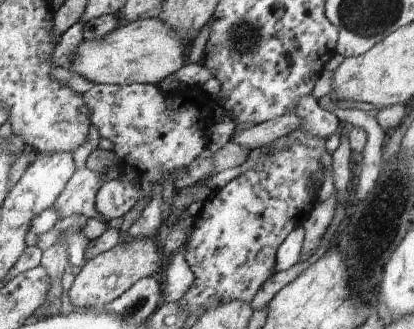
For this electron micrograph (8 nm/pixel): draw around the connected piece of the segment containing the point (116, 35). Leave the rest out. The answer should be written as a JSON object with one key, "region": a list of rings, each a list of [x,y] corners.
{"region":[[[158,16],[130,21],[114,29],[100,40],[83,41],[77,48],[70,70],[82,78],[101,85],[131,85],[152,83],[158,85],[167,76],[178,72],[184,64],[184,50],[191,44]]]}

